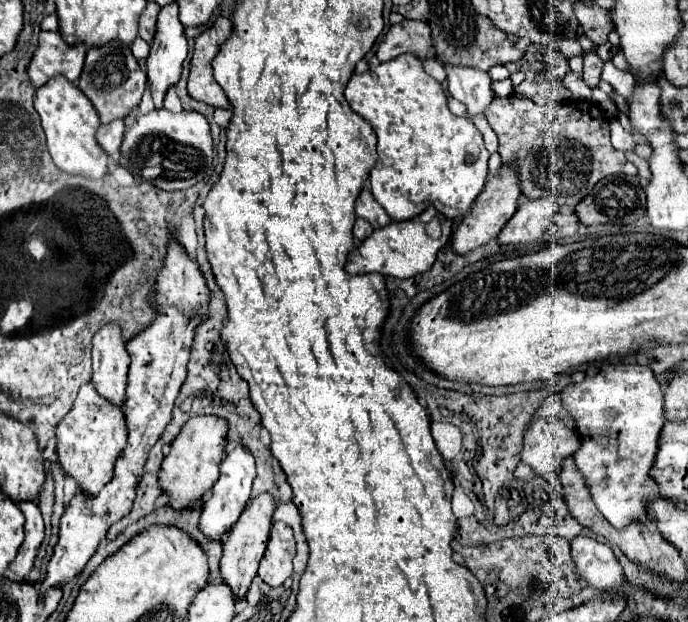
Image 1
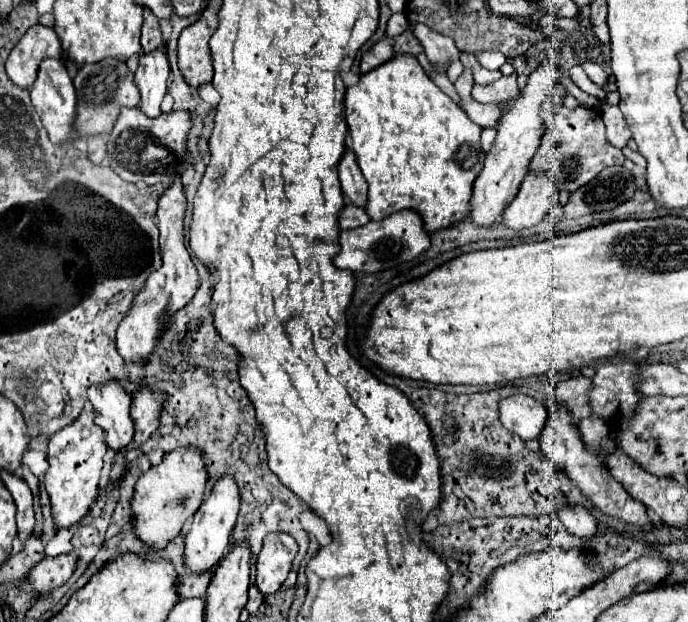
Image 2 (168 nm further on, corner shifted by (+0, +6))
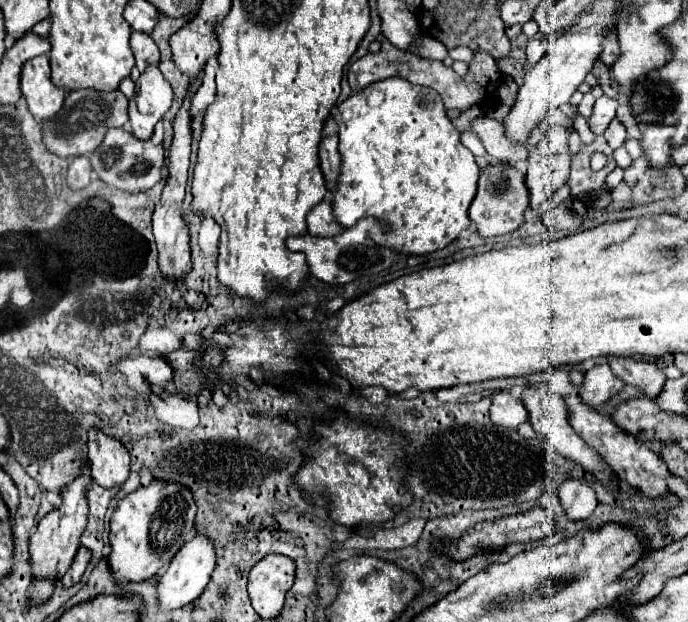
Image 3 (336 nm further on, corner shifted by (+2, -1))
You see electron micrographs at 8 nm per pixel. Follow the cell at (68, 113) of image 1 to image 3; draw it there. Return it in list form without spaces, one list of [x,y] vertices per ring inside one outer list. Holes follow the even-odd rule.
[[[36,56],[22,68],[22,94],[34,118],[46,122],[58,114],[64,104],[66,90],[56,88],[50,78],[48,56]]]

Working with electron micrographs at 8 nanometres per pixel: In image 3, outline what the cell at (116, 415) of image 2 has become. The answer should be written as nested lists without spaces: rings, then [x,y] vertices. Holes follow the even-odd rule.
[[[100,428],[88,432],[88,458],[92,462],[92,478],[104,486],[120,486],[130,474],[130,456],[124,444],[114,436],[104,436]]]

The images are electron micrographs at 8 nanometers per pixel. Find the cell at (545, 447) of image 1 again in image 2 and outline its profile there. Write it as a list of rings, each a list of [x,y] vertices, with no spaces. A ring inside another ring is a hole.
[[[514,393],[502,399],[498,405],[498,413],[502,425],[522,437],[522,441],[538,439],[542,429],[546,427],[548,417],[548,409],[540,401],[524,393]]]

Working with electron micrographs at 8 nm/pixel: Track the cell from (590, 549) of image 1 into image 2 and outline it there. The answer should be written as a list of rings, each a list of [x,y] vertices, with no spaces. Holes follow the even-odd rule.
[[[564,505],[558,515],[564,527],[578,537],[592,537],[596,533],[596,519],[584,505]]]

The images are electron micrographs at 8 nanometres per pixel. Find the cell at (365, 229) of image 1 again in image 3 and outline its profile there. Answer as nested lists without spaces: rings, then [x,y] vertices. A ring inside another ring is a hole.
[[[328,194],[318,206],[308,212],[308,232],[312,236],[336,236],[346,228],[336,222],[332,212],[332,194]]]

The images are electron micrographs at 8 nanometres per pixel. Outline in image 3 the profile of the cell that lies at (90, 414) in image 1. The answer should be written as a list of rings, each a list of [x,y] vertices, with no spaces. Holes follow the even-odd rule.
[[[86,458],[84,466],[80,466],[80,474],[60,490],[60,500],[62,500],[60,508],[50,510],[38,522],[36,532],[30,536],[30,556],[34,564],[34,578],[36,578],[32,590],[28,590],[28,596],[32,602],[46,600],[52,594],[56,578],[60,578],[70,568],[72,558],[76,550],[80,548],[80,536],[88,524],[88,496],[86,494],[88,494],[90,482],[92,482],[92,472],[90,472],[90,462]]]

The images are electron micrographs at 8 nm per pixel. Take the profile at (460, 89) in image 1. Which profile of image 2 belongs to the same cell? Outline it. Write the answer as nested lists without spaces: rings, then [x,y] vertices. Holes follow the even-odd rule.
[[[416,23],[412,27],[412,35],[418,37],[418,41],[422,43],[424,47],[424,53],[430,61],[434,63],[450,63],[454,59],[458,59],[458,49],[454,45],[454,41],[442,33],[436,33],[432,31],[430,27],[422,25],[422,23]]]

